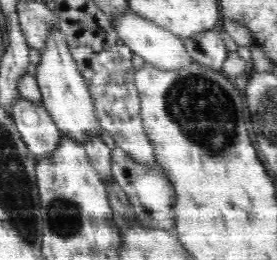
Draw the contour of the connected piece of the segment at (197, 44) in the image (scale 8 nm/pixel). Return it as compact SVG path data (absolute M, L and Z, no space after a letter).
M218 30L204 31L183 39L186 52L197 64L221 71L229 54Z

